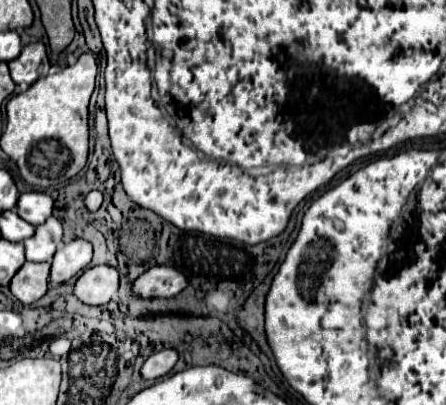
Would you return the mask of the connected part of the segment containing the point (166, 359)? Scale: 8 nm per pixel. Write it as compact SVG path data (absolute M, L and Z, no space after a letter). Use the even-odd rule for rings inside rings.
M163 349L163 351L151 355L151 357L143 363L143 367L141 367L139 373L141 373L141 377L147 379L147 381L159 379L159 377L167 375L167 373L173 369L175 363L177 363L177 351L173 351L173 349Z

